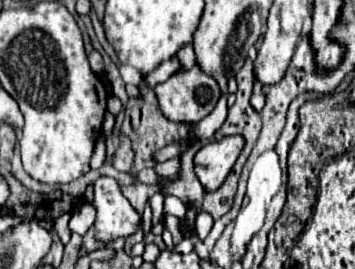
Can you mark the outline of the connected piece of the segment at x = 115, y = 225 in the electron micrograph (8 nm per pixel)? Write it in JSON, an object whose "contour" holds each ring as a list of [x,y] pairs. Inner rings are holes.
{"contour":[[[98,177],[94,183],[94,201],[98,215],[94,221],[96,239],[112,241],[116,237],[128,237],[138,229],[140,215],[132,209],[128,199],[120,193],[120,187],[110,177]]]}

